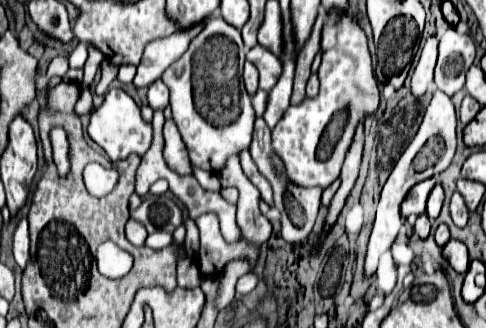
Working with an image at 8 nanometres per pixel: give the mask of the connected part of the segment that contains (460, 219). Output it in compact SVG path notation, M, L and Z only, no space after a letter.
M460 193L452 195L450 213L452 213L452 221L454 221L456 227L466 227L466 223L468 223L468 207L466 207L464 197Z

